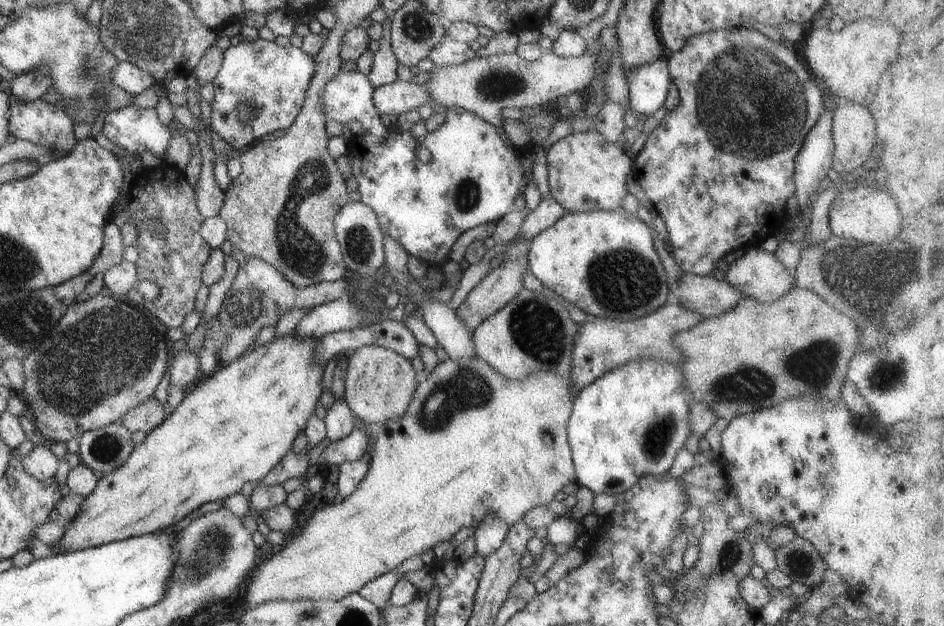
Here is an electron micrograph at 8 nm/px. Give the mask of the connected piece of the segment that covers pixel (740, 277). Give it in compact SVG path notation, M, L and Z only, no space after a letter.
M758 246L747 248L746 253L730 265L728 273L719 275L746 297L762 303L776 301L797 285L795 274L782 264L775 254L769 254Z

